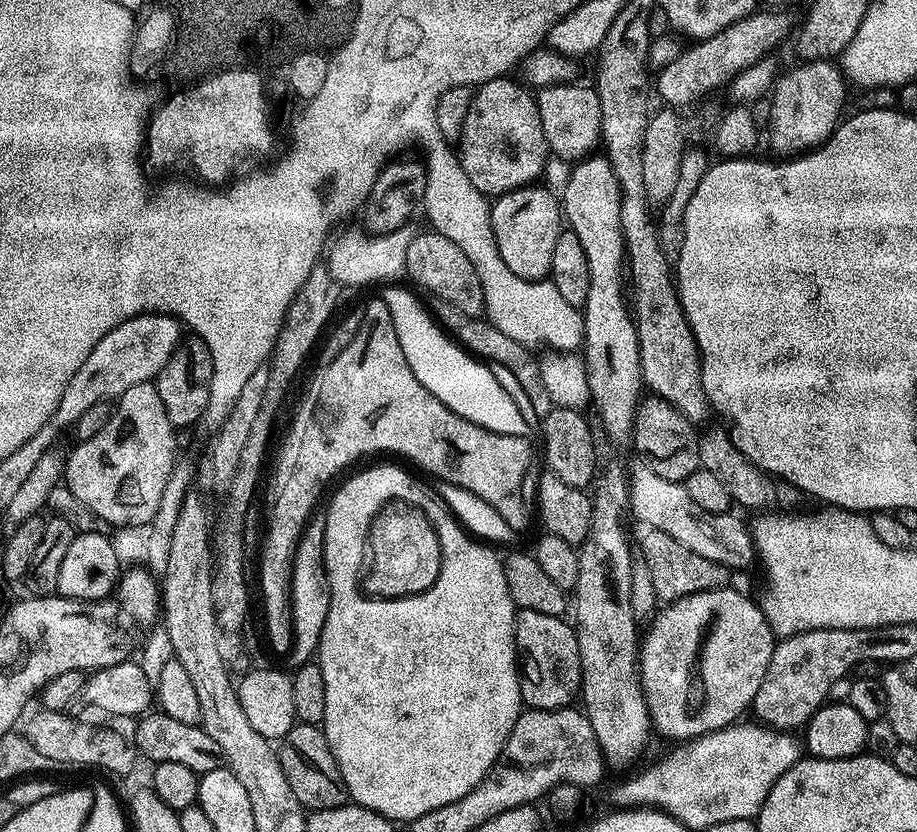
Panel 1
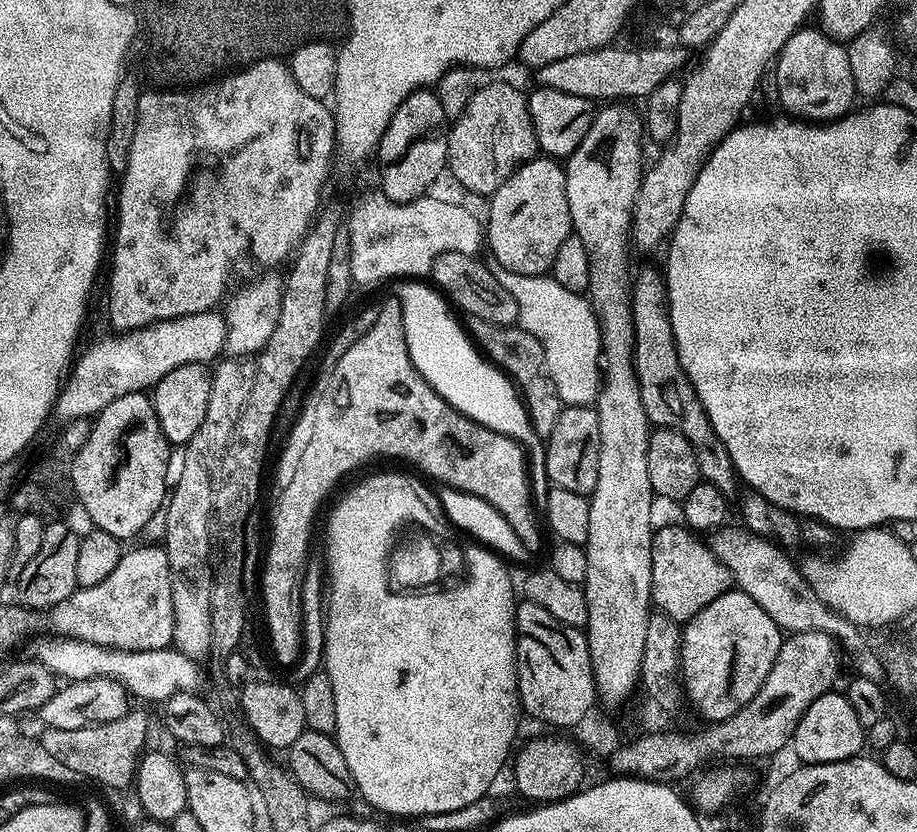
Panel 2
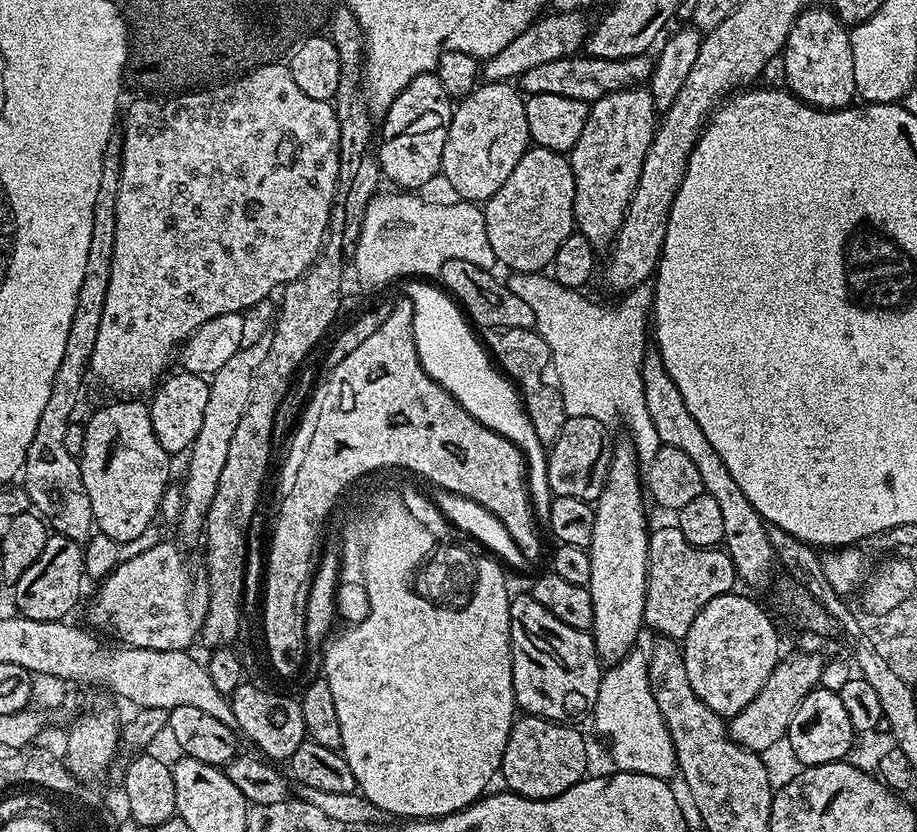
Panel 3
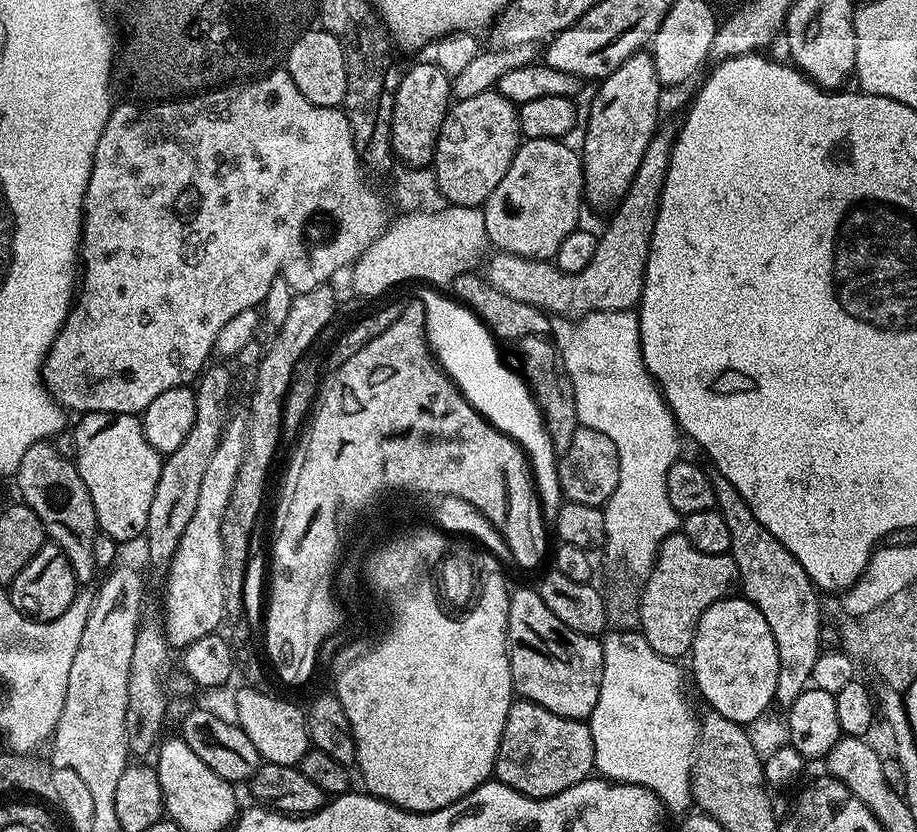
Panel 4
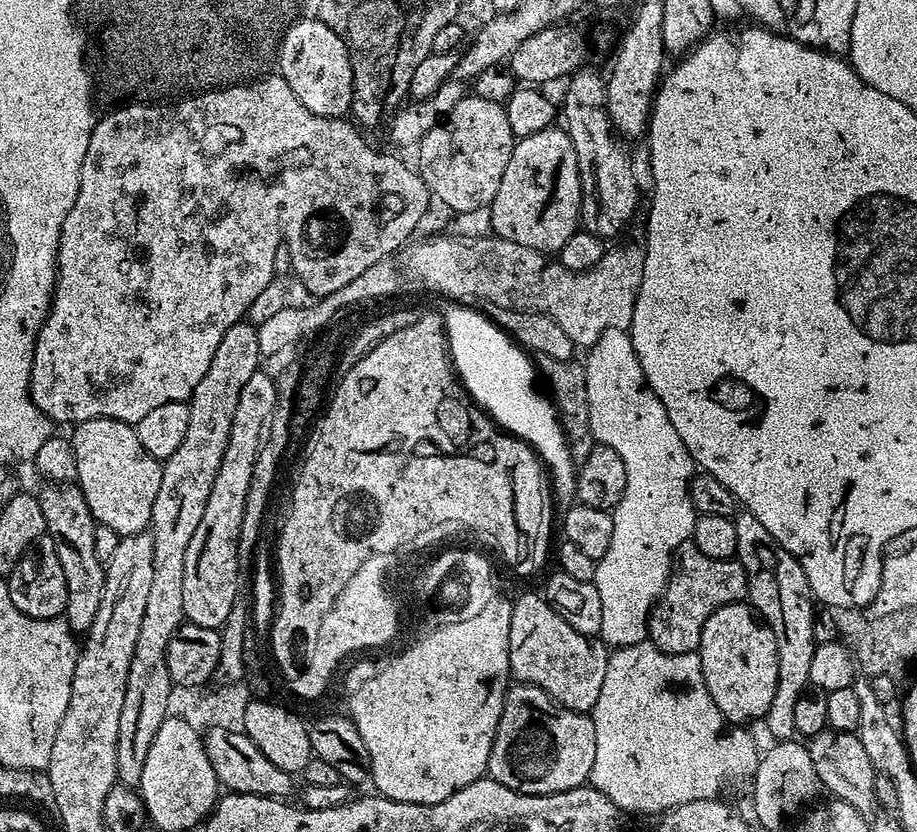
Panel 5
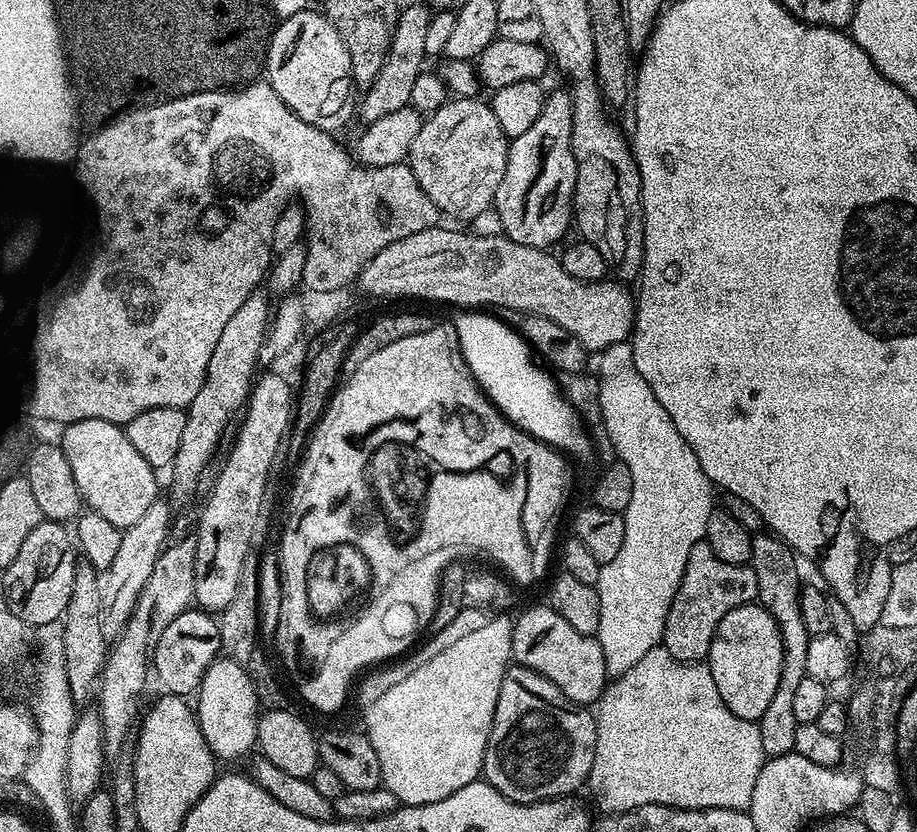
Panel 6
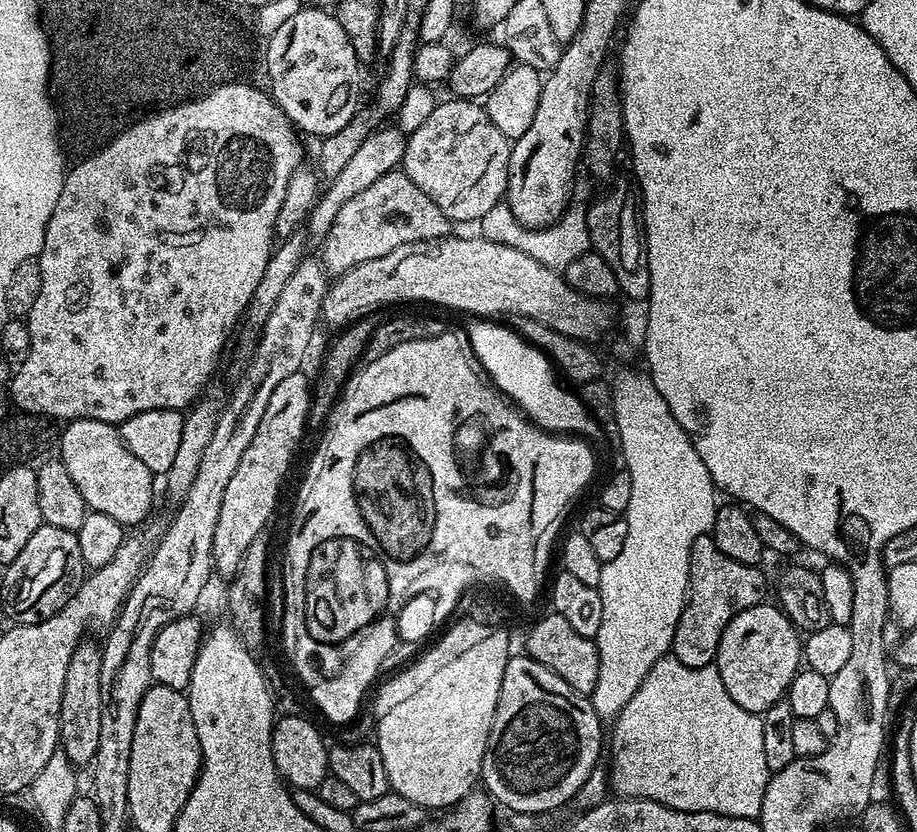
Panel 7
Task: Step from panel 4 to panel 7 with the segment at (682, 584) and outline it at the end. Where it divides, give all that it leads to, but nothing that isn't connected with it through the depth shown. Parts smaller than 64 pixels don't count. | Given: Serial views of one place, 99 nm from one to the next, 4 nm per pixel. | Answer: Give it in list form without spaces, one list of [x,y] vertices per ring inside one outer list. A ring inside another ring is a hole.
[[[711,535],[694,538],[694,546],[690,546],[688,599],[684,601],[684,609],[674,630],[671,655],[691,668],[713,663],[722,630],[726,630],[729,622],[742,614],[742,610],[750,610],[750,606],[765,599],[764,579],[765,573],[757,565],[734,562],[734,558],[722,554]]]

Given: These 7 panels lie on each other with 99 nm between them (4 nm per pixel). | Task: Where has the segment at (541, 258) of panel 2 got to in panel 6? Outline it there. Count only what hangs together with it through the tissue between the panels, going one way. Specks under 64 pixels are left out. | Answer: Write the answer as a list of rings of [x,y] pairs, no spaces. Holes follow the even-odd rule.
[[[564,90],[564,92],[549,91],[544,97],[544,105],[542,106],[542,114],[538,114],[538,118],[534,122],[534,126],[530,126],[530,130],[526,130],[526,134],[515,137],[508,145],[508,161],[506,162],[506,174],[502,174],[502,182],[496,191],[496,199],[494,207],[498,218],[504,227],[503,235],[507,236],[509,240],[518,242],[522,246],[530,246],[531,248],[543,248],[545,250],[551,249],[551,244],[559,245],[565,239],[568,228],[570,232],[570,225],[573,223],[574,217],[572,215],[572,196],[576,193],[576,159],[574,158],[574,150],[572,149],[572,93]]]

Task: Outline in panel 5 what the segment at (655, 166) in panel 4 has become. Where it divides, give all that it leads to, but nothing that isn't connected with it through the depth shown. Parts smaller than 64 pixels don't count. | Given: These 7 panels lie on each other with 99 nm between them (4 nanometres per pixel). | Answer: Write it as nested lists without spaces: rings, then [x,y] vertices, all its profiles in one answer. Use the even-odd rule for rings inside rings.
[[[489,234],[472,240],[469,236],[432,236],[429,240],[417,239],[403,249],[404,268],[412,276],[417,276],[428,288],[437,288],[448,298],[464,298],[473,296],[484,304],[506,306],[514,310],[526,310],[546,314],[570,334],[573,345],[577,349],[587,350],[602,338],[602,334],[611,328],[631,329],[634,318],[634,302],[638,298],[638,286],[642,286],[642,266],[644,250],[638,243],[620,244],[617,248],[609,247],[605,251],[602,262],[585,272],[566,270],[555,259],[549,258],[538,250],[530,250],[530,246],[518,246],[518,242],[503,240],[501,236]]]

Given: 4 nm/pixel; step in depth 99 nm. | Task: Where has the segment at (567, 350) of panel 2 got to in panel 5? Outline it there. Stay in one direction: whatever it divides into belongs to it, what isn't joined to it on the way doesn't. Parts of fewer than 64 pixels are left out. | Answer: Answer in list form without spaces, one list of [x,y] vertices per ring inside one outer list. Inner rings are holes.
[[[611,328],[594,342],[592,348],[587,349],[582,363],[586,370],[586,398],[590,406],[590,428],[592,430],[592,439],[596,444],[605,444],[610,446],[610,450],[618,450],[622,458],[622,463],[626,465],[626,490],[622,498],[616,503],[615,508],[611,509],[612,521],[614,522],[614,535],[610,538],[610,550],[602,554],[602,558],[596,561],[595,585],[598,590],[598,598],[602,598],[602,630],[599,639],[608,645],[609,649],[618,649],[620,647],[633,646],[634,643],[642,643],[649,639],[648,627],[652,618],[652,609],[660,600],[660,595],[664,593],[664,587],[668,585],[668,575],[672,572],[672,566],[676,559],[676,551],[692,539],[692,531],[696,525],[697,511],[692,501],[692,477],[694,475],[694,461],[688,447],[678,438],[678,430],[674,430],[674,422],[670,422],[670,414],[666,414],[666,406],[654,394],[654,390],[646,382],[642,374],[642,366],[638,362],[638,354],[634,354],[631,335],[625,329]]]

